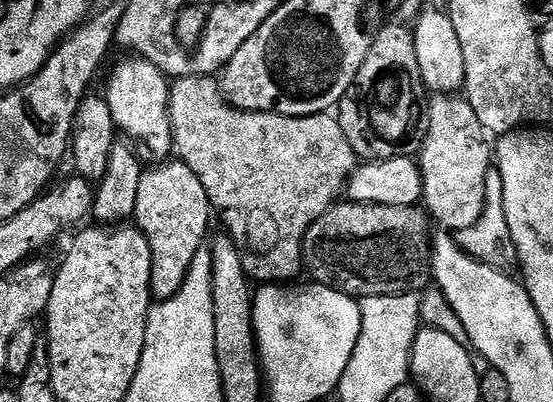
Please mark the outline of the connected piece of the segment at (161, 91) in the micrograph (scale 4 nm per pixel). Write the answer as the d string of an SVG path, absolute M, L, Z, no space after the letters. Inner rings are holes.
M125 58L121 65L109 76L109 89L103 92L105 101L109 104L111 118L115 122L118 133L128 143L132 144L135 154L140 158L142 165L156 166L164 164L174 155L173 151L173 123L169 117L169 89L170 81L165 81L166 73L149 60L140 58Z

